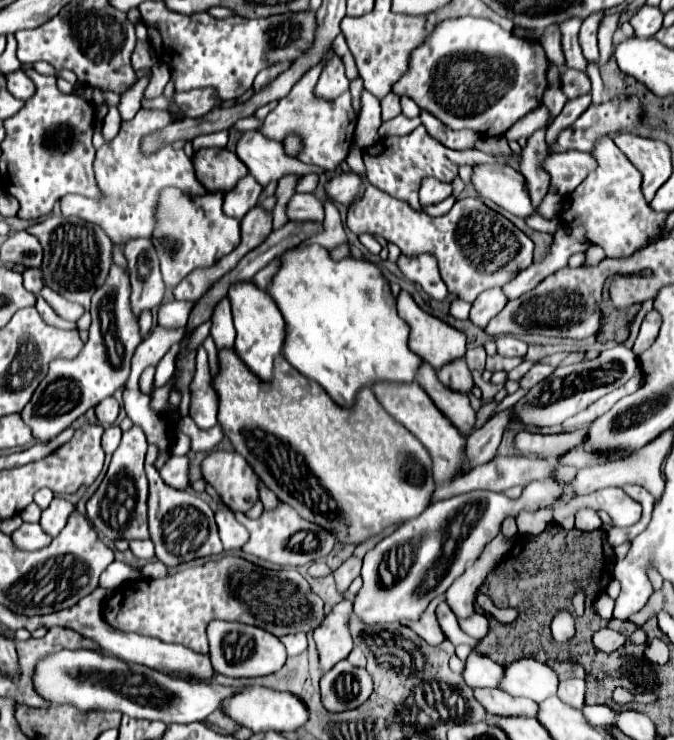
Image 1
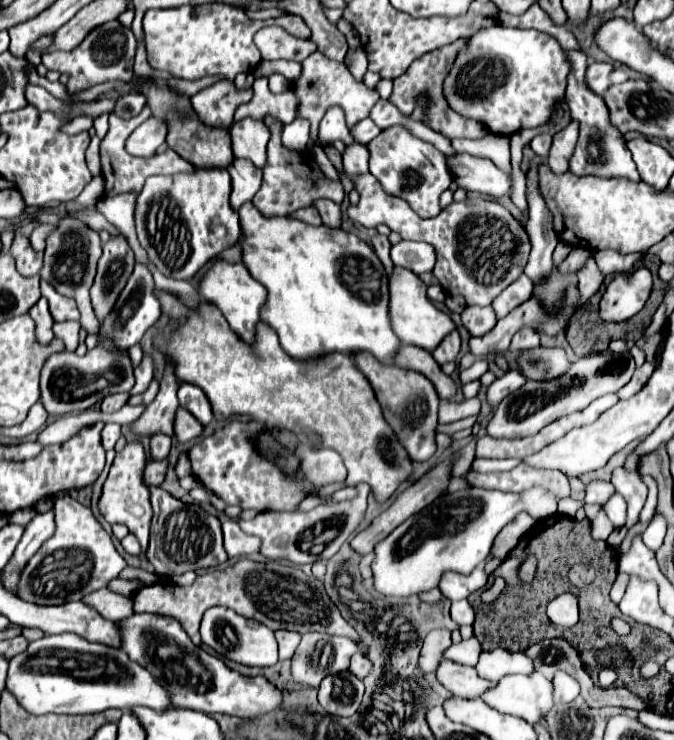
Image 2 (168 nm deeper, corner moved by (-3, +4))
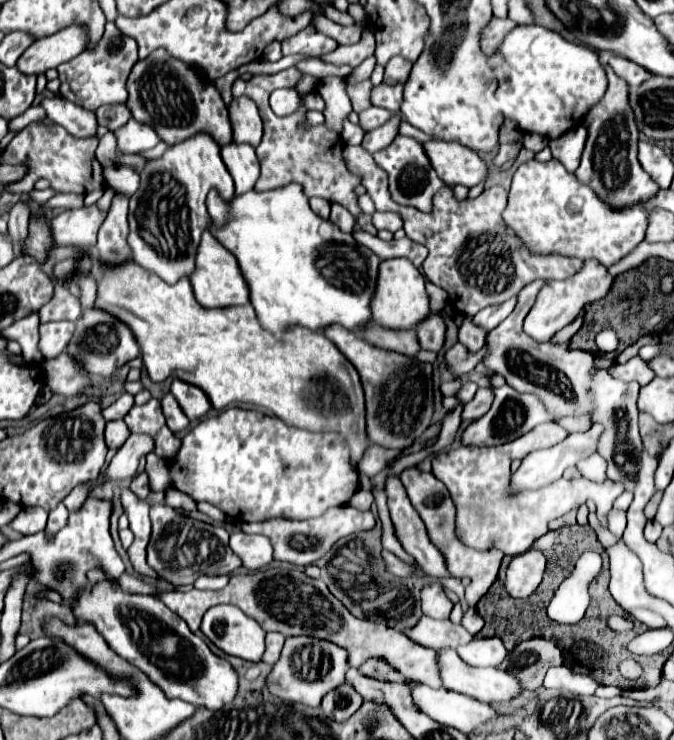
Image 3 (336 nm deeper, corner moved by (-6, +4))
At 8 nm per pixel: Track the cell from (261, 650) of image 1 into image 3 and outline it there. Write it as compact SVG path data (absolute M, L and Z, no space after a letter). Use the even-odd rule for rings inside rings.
M236 605L210 607L202 619L202 633L224 653L262 661L266 651L266 631Z

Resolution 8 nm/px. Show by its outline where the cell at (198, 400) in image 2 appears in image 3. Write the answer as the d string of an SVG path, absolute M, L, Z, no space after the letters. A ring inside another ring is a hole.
M174 379L172 395L180 403L182 411L190 417L190 421L196 421L196 419L204 417L210 411L210 401L208 401L206 393L196 385L190 385L190 383L184 383L180 379Z

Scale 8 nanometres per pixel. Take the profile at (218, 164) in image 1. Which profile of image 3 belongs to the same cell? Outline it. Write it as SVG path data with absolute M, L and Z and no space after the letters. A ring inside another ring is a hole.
M164 49L152 53L144 61L138 61L128 77L128 107L132 117L150 125L166 145L176 145L194 137L196 133L210 135L220 147L232 143L232 125L228 109L218 89L200 77L194 69L188 69L180 61L172 61Z

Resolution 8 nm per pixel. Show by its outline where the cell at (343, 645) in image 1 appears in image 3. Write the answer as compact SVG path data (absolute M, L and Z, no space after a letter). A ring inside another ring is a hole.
M288 637L280 661L274 665L272 673L268 675L268 689L270 693L284 697L286 701L318 707L324 693L344 683L346 671L348 671L346 649L316 637Z

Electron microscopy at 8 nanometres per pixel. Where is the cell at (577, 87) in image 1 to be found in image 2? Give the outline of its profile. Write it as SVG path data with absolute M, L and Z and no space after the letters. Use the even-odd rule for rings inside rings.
M593 61L587 69L587 83L595 93L605 93L605 89L609 89L611 85L611 73L613 73L613 65L611 63L597 63Z

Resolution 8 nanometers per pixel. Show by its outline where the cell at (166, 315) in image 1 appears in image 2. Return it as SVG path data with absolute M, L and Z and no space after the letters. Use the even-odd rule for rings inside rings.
M143 357L141 365L135 369L135 387L131 389L131 395L143 393L149 387L151 379L153 379L153 359L151 357Z

